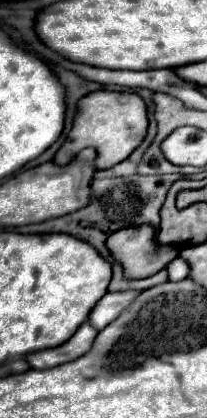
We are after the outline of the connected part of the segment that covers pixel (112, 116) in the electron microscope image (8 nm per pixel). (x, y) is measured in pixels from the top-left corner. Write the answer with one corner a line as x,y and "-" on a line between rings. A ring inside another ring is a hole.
95,91
79,99
77,113
73,119
73,129
69,131
63,147
53,157
53,163
67,165
75,153
79,153
85,147
93,147
97,151
95,169
109,169
123,159
131,155
135,147
141,145
141,141
147,135
147,109
139,95
135,93
117,93
117,91

